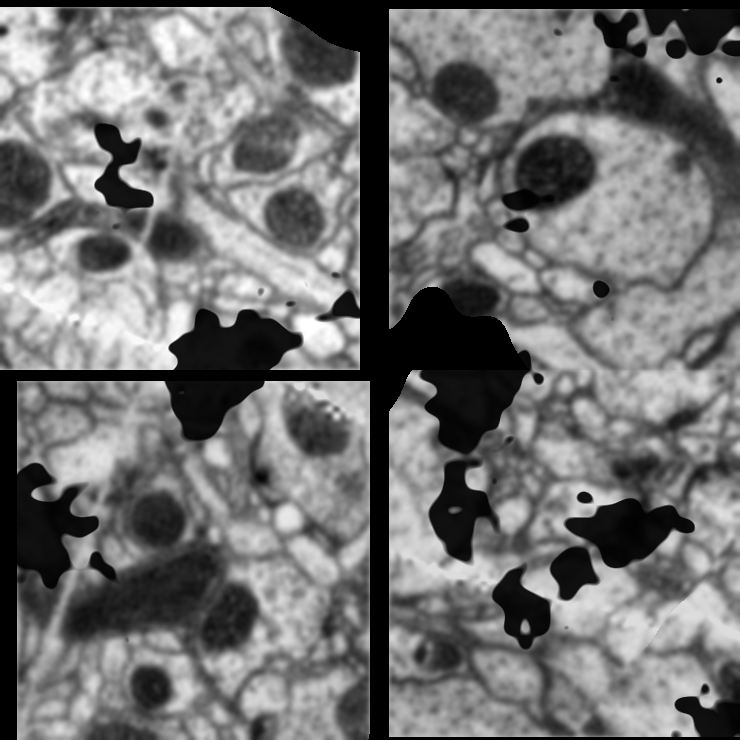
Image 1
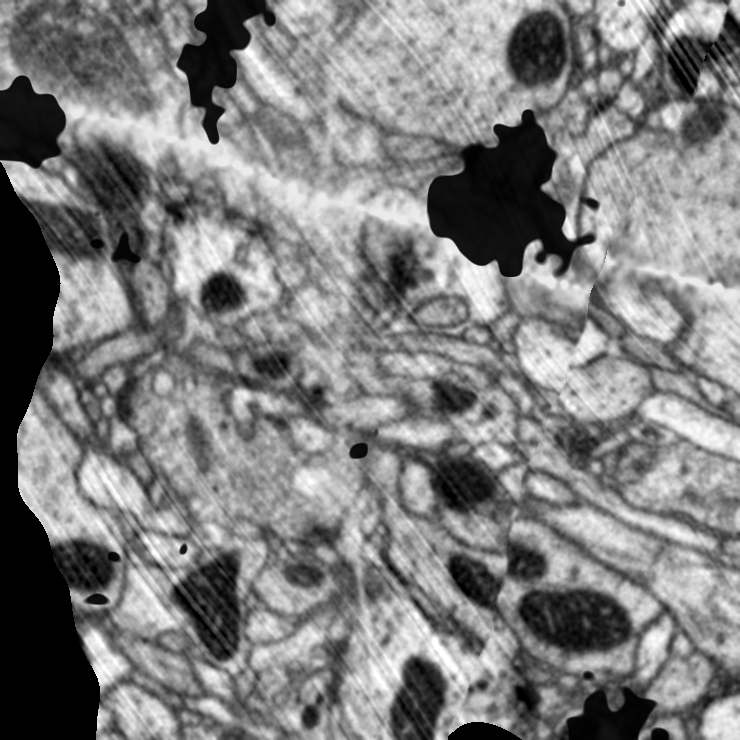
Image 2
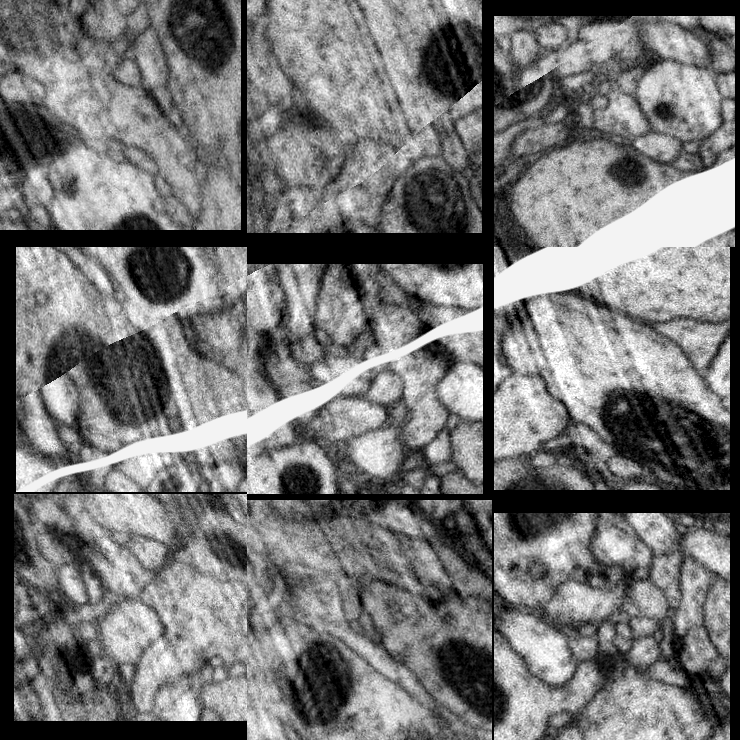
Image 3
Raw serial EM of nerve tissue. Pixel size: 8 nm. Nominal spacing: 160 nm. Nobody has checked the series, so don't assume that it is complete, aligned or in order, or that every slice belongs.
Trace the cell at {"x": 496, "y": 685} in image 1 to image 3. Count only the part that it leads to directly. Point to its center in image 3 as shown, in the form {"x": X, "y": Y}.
{"x": 701, "y": 340}

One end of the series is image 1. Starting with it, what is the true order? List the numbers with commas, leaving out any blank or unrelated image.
1, 3, 2

